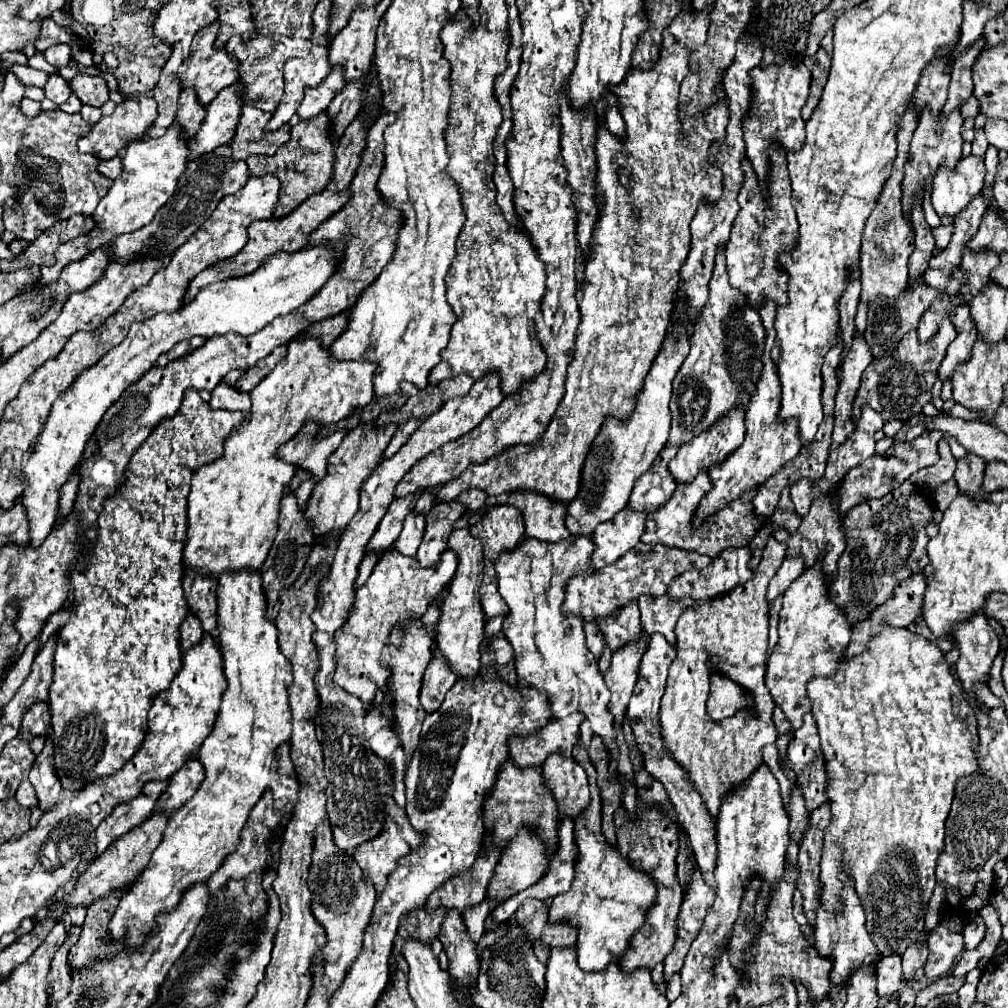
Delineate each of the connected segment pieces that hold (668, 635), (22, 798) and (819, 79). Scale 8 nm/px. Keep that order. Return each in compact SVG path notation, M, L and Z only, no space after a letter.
M667 593L661 597L639 597L639 609L641 609L641 625L643 629L653 635L661 633L669 645L677 643L675 637L675 623L683 615L683 611L691 605L689 599L685 601L673 601Z
M27 778L21 782L14 798L21 806L28 809L38 806L35 789Z
M819 49L817 55L813 57L803 57L803 63L809 67L811 75L813 75L813 81L811 81L811 93L809 93L809 99L807 99L807 105L803 107L803 121L807 121L813 113L813 109L817 107L819 99L821 99L821 93L823 93L823 87L827 83L827 75L829 75L829 67L831 67L831 57L827 55L825 49Z

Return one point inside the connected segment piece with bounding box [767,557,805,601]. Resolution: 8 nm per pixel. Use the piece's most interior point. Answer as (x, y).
(792, 567)

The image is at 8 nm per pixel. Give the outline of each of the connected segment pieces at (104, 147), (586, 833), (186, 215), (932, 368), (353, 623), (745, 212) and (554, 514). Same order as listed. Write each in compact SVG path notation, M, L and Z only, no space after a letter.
M145 95L129 97L121 105L117 105L111 115L103 115L99 123L95 123L91 131L85 137L81 137L81 141L77 141L77 149L79 153L91 153L97 155L99 159L111 159L125 149L127 141L133 141L139 135L143 135L155 119L157 119L157 103L151 97Z
M579 743L573 749L573 759L581 763L589 777L591 803L577 819L577 873L569 893L553 897L549 909L549 921L569 921L579 927L577 939L577 961L583 971L601 971L611 961L619 961L629 945L629 939L645 923L647 909L653 905L657 887L655 881L643 873L635 871L617 851L611 847L601 833L601 797L595 783L597 771L589 761L587 749Z
M221 145L213 153L207 153L199 159L191 159L181 181L177 181L177 193L155 213L153 221L135 231L113 237L111 241L111 261L127 265L133 259L163 259L173 255L215 211L217 203L225 195L237 193L249 179L245 161L233 161L231 147Z
M945 317L945 321L941 321L941 325L939 325L939 333L935 333L933 339L923 343L917 339L917 333L913 331L913 333L907 333L899 341L897 351L893 355L887 355L883 359L873 357L871 365L865 369L865 373L861 377L857 397L853 399L853 421L859 419L863 405L873 407L887 421L891 421L891 419L905 421L913 415L919 415L923 405L931 401L931 387L937 379L937 369L945 357L949 343L955 337L957 337L957 331L955 331L951 319Z
M391 549L381 557L363 587L357 589L355 611L349 621L335 635L335 673L333 681L347 693L361 697L365 705L371 705L375 691L385 687L389 669L379 663L381 649L387 645L389 631L397 621L419 619L425 609L441 595L441 589L453 579L457 569L457 553L445 549L441 561L431 569L417 565L417 557L401 555Z
M769 149L769 201L765 201L765 195L761 193L761 187L757 185L757 175L751 167L749 159L743 159L741 171L745 175L745 181L739 189L737 203L739 213L733 221L733 229L729 235L729 245L725 245L725 257L727 257L727 273L731 279L731 285L737 287L751 307L759 307L761 301L771 299L777 301L777 305L787 303L787 277L777 269L777 255L793 249L797 241L797 219L795 209L791 205L791 181L787 173L787 161L785 153L781 149Z
M505 493L505 497L489 497L485 507L488 509L497 503L509 503L523 513L525 539L559 541L571 535L565 527L567 505L561 505L561 501L549 501L541 493Z

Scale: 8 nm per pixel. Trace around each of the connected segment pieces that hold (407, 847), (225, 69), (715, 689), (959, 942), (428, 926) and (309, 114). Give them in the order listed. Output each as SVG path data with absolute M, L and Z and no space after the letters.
M393 797L387 799L387 811L389 811L389 817L387 817L387 821L385 821L385 827L383 827L381 835L375 837L375 839L371 839L371 841L367 841L367 843L363 843L363 845L359 845L359 847L357 847L357 853L355 853L355 861L361 865L363 877L375 883L377 895L385 889L385 885L387 885L387 875L397 867L397 859L403 857L405 853L409 853L411 849L415 849L415 847L419 847L419 845L423 843L421 833L417 833L417 831L411 827L411 823L409 823L405 811L395 805Z
M217 23L201 29L191 45L191 57L179 67L179 81L181 81L181 89L195 89L197 99L201 101L201 105L209 105L221 89L233 85L239 79L239 69L237 69L237 61L231 59L225 49L213 49L213 41L217 37Z
M711 665L709 671L711 671L711 695L707 699L707 715L711 717L711 721L719 723L721 719L731 717L741 709L753 711L753 697L749 691L745 691L741 685L737 685L727 677L721 677L721 673L713 671Z
M945 925L935 927L929 933L929 957L925 963L925 977L929 981L935 981L943 975L947 975L953 967L955 957L963 951L963 935L949 931Z
M421 907L421 909L415 909L413 913L407 913L401 919L393 953L401 955L401 945L409 937L413 937L413 939L417 939L421 943L431 945L431 941L435 937L439 937L443 919L445 919L445 909L437 909L437 913L425 913L425 907Z
M335 67L321 85L305 89L305 97L303 97L301 105L297 107L297 115L301 121L309 121L327 109L331 99L345 87L343 73L345 71L341 67Z

